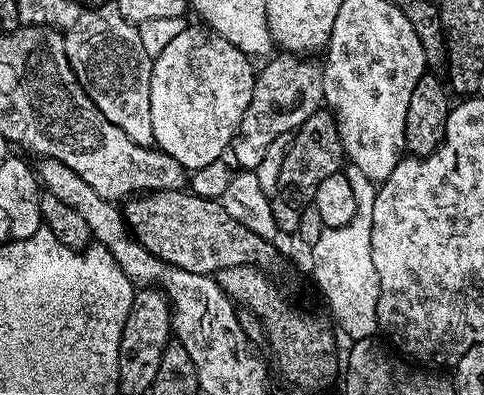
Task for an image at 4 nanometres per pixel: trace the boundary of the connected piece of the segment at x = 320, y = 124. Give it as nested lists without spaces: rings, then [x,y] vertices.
[[[319,110],[311,114],[311,118],[307,118],[307,122],[303,122],[293,133],[287,158],[283,158],[283,170],[279,170],[277,189],[271,198],[271,210],[277,223],[278,233],[296,233],[299,218],[303,218],[303,210],[312,205],[315,190],[319,190],[319,182],[323,182],[323,178],[331,174],[341,172],[345,163],[345,151],[341,145],[337,120],[332,111]]]

